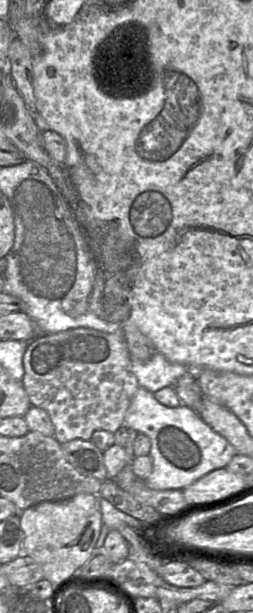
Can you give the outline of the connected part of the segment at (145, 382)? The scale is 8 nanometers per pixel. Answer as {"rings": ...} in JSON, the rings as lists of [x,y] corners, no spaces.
{"rings":[[[157,352],[145,362],[131,360],[131,369],[138,380],[139,387],[155,393],[165,387],[171,387],[190,368],[170,362]]]}

